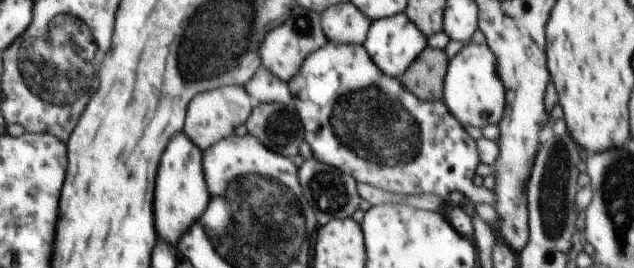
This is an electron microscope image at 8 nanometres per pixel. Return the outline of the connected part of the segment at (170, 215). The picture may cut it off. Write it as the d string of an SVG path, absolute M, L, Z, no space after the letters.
M182 131L172 138L164 150L156 176L154 222L158 236L176 248L182 235L205 214L209 202L209 190L203 171L203 152Z

